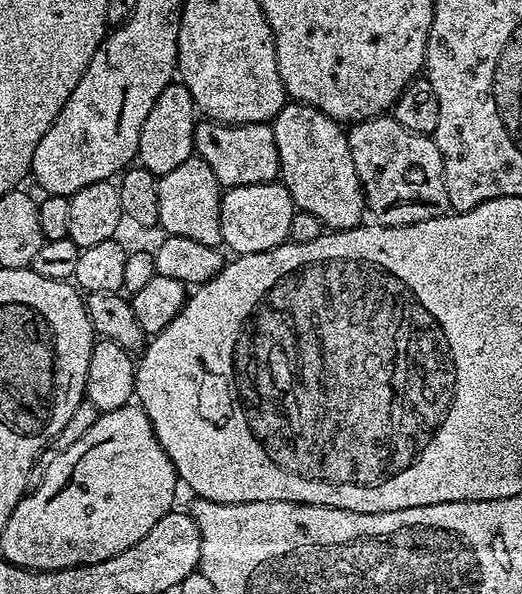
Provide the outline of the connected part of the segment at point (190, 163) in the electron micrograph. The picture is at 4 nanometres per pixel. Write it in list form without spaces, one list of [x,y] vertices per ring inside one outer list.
[[[191,157],[183,160],[179,168],[171,168],[171,172],[160,175],[157,180],[159,192],[159,226],[165,229],[166,235],[187,236],[187,240],[196,240],[198,244],[220,247],[221,241],[221,196],[223,187],[221,181],[211,172],[207,160],[199,157]]]

